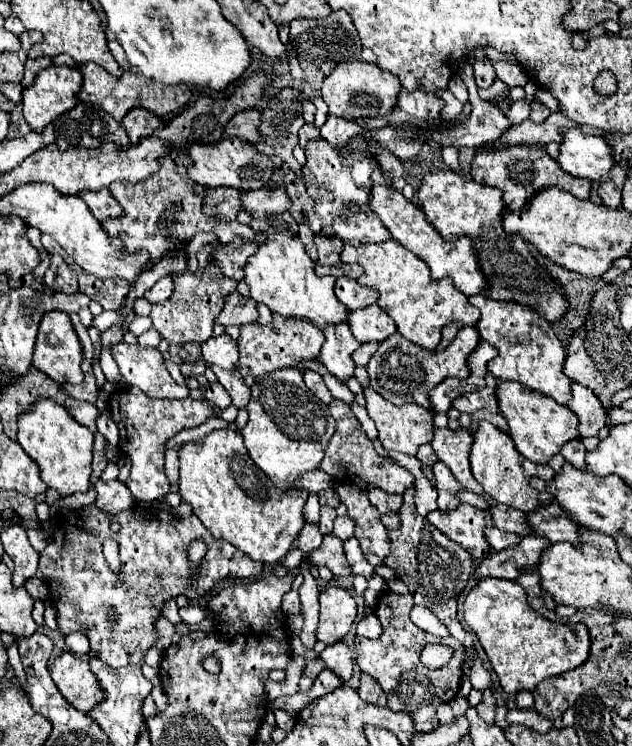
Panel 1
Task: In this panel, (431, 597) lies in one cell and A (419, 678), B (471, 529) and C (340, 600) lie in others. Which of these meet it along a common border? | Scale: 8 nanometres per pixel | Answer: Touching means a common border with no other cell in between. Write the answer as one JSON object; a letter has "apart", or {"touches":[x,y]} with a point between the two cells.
{"A":{"touches":[457,639]},"B":{"touches":[450,538]},"C":"apart"}

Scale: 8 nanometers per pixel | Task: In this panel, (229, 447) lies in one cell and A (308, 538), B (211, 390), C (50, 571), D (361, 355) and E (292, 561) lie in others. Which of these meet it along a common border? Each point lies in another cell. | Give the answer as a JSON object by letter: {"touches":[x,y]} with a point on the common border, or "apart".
{"A":{"touches":[299,532]},"B":"apart","C":{"touches":[225,540]},"D":"apart","E":{"touches":[286,553]}}

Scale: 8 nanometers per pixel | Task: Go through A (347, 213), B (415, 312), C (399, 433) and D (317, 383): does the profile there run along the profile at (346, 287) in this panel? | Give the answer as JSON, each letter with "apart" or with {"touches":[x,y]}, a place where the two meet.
{"A":"apart","B":{"touches":[371,287]},"C":"apart","D":"apart"}

